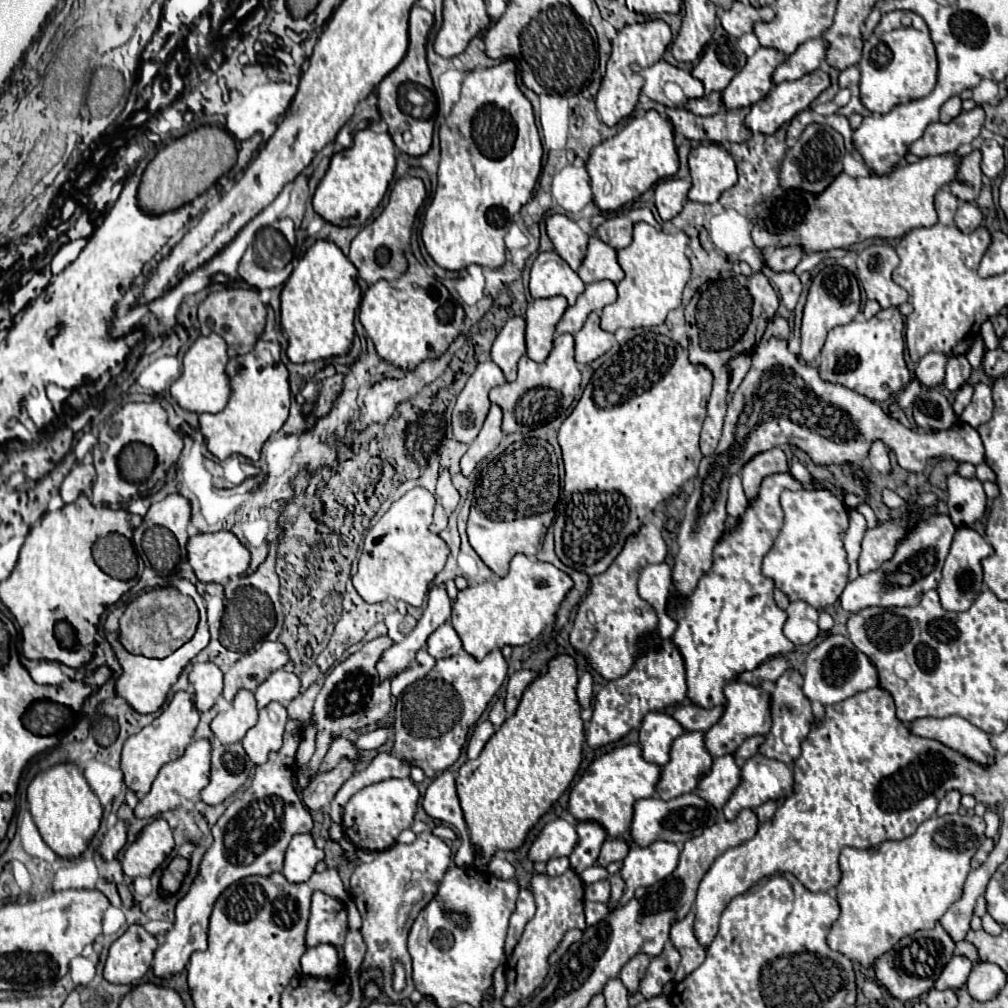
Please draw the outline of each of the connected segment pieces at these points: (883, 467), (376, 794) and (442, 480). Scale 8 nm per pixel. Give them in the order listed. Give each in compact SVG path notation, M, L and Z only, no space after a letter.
M874 442L874 444L872 444L870 464L872 464L872 468L876 468L880 474L890 474L890 472L892 472L892 464L890 464L888 452L886 452L886 448L884 448L882 442Z
M390 778L378 784L370 784L360 792L356 792L346 804L344 816L342 816L344 834L348 836L350 842L356 844L356 848L386 850L394 844L396 836L402 830L412 826L418 798L420 798L420 792L410 778Z
M448 470L440 472L434 498L436 498L436 510L434 510L434 522L430 524L430 532L438 534L448 526L448 518L454 512L454 508L458 506L458 500L460 500L458 490L450 482Z

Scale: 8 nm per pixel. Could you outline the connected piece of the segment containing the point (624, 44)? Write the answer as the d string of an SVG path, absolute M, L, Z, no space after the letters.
M648 20L648 22L640 22L640 24L628 24L612 40L612 54L608 58L606 74L604 74L600 90L596 94L596 108L606 126L618 124L624 116L628 116L634 110L634 106L638 102L638 94L644 84L644 78L632 72L632 64L646 68L646 66L658 62L662 58L666 46L670 44L670 40L672 40L672 32L664 20Z

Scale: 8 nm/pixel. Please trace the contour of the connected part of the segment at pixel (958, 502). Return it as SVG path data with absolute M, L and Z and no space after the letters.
M958 472L948 476L948 516L956 526L970 526L986 510L986 496L978 478L964 478Z

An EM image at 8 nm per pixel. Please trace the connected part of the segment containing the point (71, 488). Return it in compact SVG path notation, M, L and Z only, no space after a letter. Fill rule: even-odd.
M78 464L72 468L72 472L64 478L64 482L60 484L60 496L64 500L64 504L70 504L74 502L80 494L84 494L92 482L94 482L94 466L84 466L84 464Z

